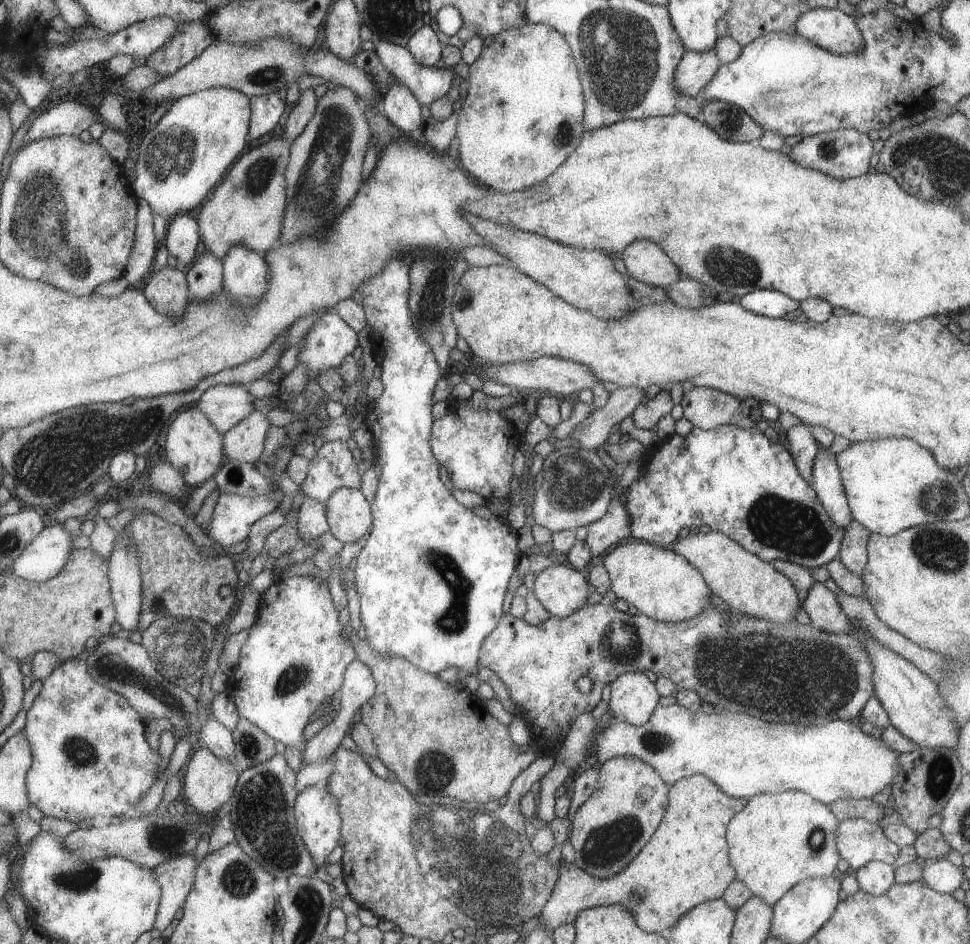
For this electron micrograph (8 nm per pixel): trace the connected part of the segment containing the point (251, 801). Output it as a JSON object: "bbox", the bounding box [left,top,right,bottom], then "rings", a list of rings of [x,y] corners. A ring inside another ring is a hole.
{"bbox":[225,753,317,878],"rings":[[[275,753],[266,761],[240,771],[238,784],[234,786],[234,794],[225,806],[225,809],[230,812],[230,818],[233,822],[232,830],[236,843],[270,875],[275,875],[275,878],[289,878],[294,875],[309,877],[317,868],[314,859],[311,858],[310,851],[307,850],[302,837],[298,834],[297,826],[295,826],[293,805],[298,793],[293,787],[294,784],[294,770],[287,766],[284,755]]]}

